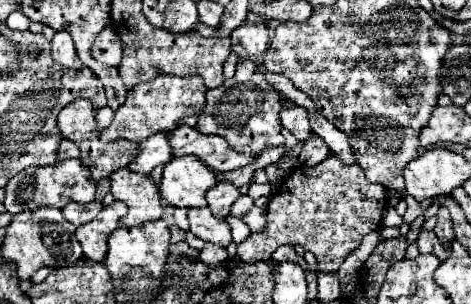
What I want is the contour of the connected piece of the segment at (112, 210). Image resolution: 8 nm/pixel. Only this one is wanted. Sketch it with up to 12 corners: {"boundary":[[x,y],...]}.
{"boundary":[[103,206],[75,236],[89,260],[103,262],[107,238],[119,228],[127,206]]}

